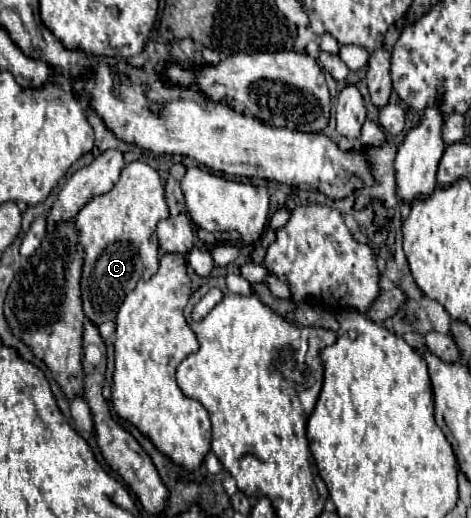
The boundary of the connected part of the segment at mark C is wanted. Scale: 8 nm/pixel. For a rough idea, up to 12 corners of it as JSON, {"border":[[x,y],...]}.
{"border":[[123,168],[75,218],[89,322],[113,322],[159,262],[159,174]]}

